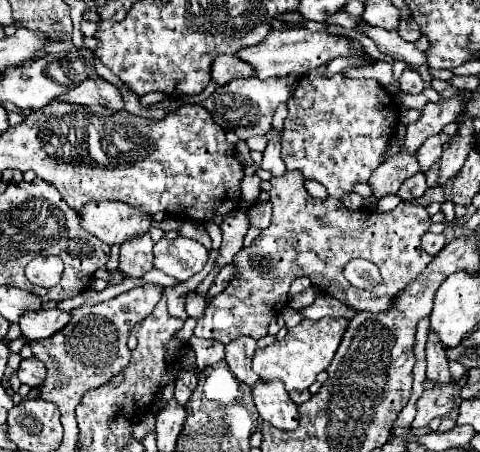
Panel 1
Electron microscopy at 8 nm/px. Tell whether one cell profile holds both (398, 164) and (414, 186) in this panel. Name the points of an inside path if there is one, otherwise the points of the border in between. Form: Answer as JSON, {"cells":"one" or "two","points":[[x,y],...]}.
{"cells":"two","points":[[397,194],[403,181],[422,172]]}

